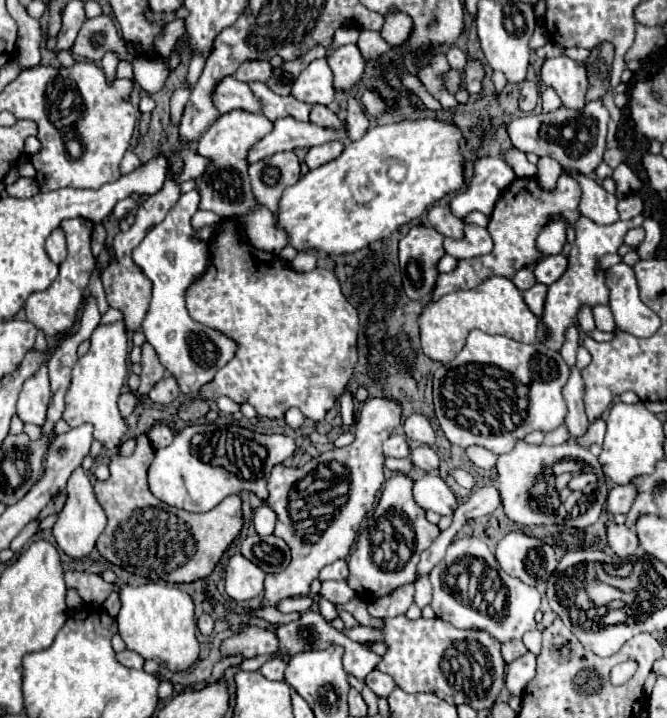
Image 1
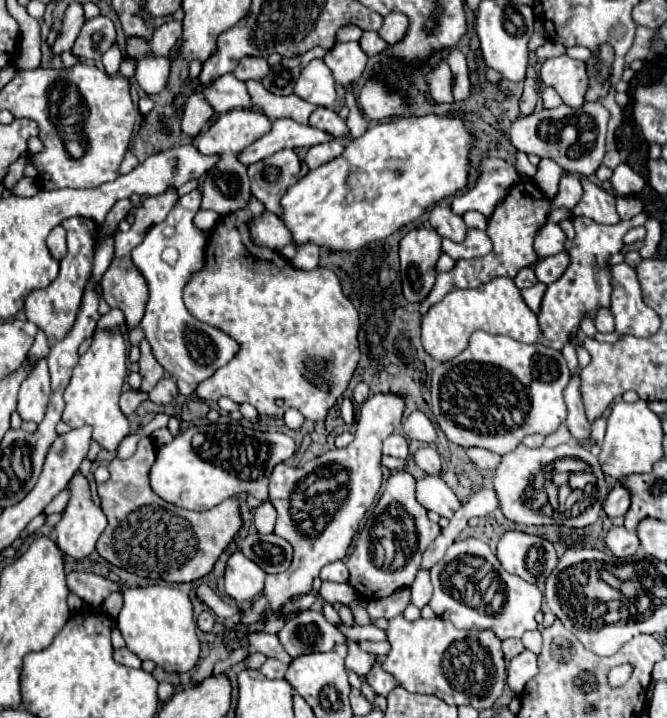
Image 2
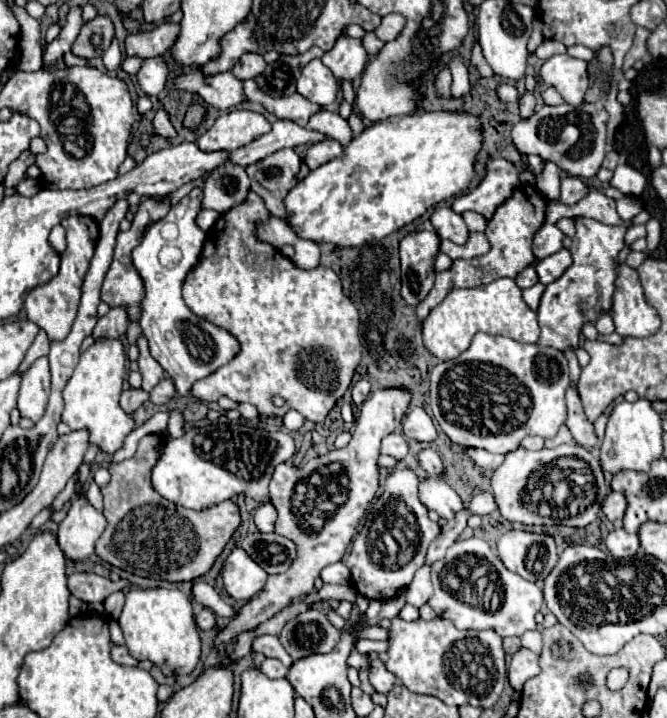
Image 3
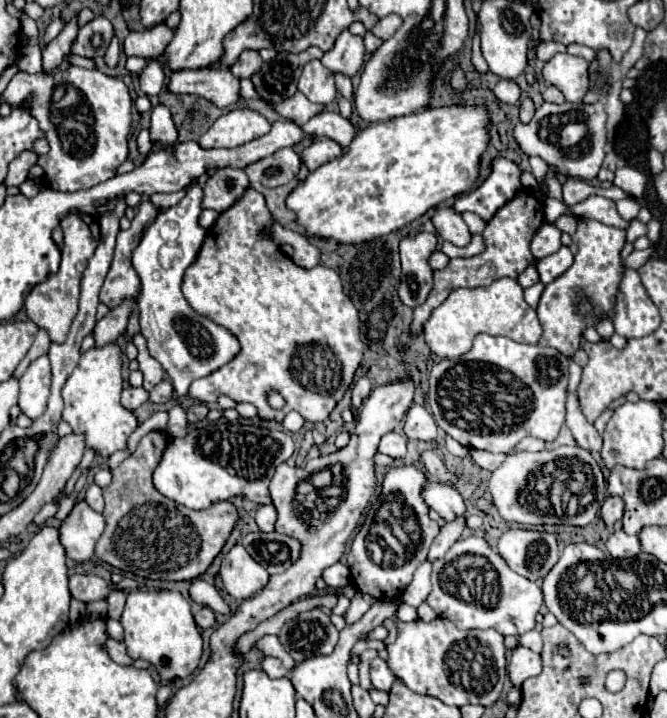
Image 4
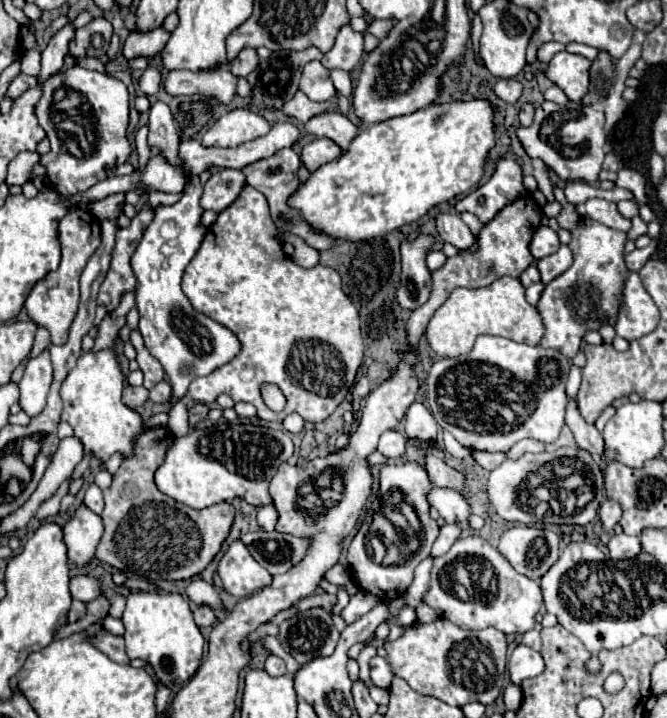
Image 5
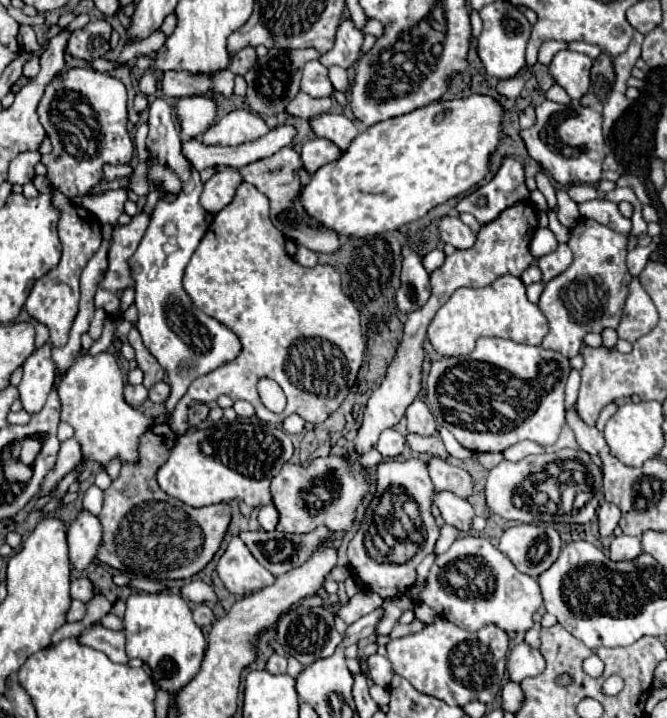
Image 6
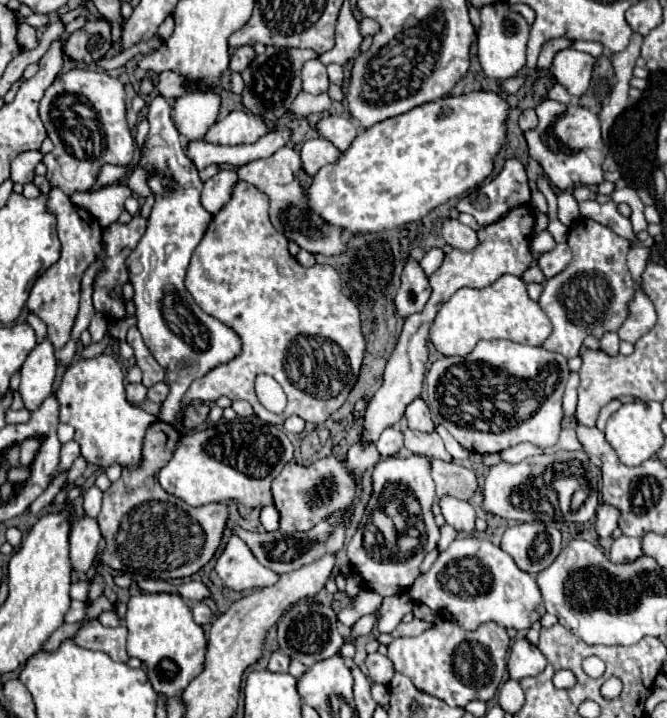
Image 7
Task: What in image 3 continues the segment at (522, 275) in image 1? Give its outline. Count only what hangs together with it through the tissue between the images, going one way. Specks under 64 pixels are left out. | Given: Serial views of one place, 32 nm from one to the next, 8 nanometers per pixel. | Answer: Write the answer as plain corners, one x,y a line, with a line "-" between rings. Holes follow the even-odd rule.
534,266
524,268
524,270
518,274
518,278
516,278
516,284
518,284
520,288
530,288
530,286
534,286
536,282
538,282
538,274
536,274

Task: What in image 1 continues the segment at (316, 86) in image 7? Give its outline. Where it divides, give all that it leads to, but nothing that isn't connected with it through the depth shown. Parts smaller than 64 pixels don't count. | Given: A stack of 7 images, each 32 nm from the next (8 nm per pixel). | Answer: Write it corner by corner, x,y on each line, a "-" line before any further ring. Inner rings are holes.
326,58
310,62
292,86
292,96
308,104
330,106
334,102
336,90
332,84
332,72

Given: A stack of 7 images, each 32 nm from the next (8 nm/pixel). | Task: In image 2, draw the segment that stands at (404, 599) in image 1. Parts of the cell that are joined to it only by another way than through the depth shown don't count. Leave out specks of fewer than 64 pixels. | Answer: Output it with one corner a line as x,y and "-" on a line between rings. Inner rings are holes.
402,588
398,592
394,592
394,596
388,596
386,600
370,600
368,602
368,616
372,620
378,618
394,618
398,614
402,614
402,610
410,604
410,590

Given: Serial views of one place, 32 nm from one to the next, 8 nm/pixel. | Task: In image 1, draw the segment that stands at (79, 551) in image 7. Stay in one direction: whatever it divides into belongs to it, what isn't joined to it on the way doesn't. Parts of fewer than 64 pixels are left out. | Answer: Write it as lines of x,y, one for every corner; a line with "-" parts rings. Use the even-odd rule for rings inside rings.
78,468
70,476
68,486
66,486
66,494
68,494
66,506
58,514
58,522
54,524
52,534
56,538
58,548
64,554
68,554
70,558
84,558
84,556
88,556
94,550
98,536
104,532
104,528
106,528
106,514
100,508
100,504
96,502
92,484
90,484
90,480
88,480
88,476
86,476
86,472
82,468

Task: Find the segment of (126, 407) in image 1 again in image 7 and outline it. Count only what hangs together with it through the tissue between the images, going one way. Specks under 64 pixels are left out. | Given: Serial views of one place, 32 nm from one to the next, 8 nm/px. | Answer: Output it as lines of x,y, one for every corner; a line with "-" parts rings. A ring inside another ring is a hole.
128,384
126,386
126,398
132,404
140,404
146,398
146,386
144,384

